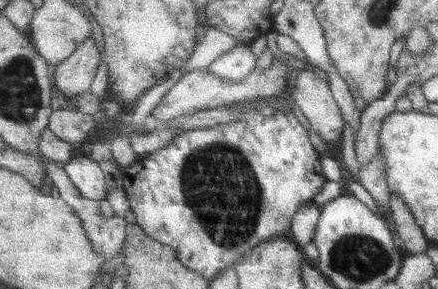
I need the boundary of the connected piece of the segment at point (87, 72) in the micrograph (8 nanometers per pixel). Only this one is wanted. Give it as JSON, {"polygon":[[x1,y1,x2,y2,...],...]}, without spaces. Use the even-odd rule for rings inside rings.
{"polygon":[[90,36,90,39,82,42,76,51,62,62,60,66,53,68,52,73,57,79,56,85,66,97,66,108,78,111,72,100,78,94,90,91,102,63,102,55,96,41]]}

